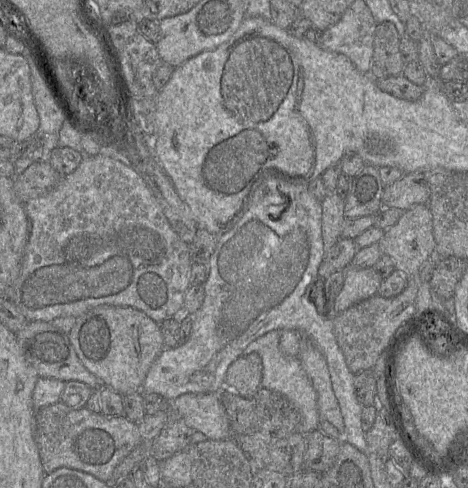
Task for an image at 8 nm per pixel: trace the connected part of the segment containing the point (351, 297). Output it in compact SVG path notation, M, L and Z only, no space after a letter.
M348 266L344 269L345 280L343 287L334 302L334 314L341 313L351 306L377 294L382 278L373 267L356 268Z

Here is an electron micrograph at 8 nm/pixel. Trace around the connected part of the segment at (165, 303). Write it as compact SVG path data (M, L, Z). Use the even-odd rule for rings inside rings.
M103 148L97 155L83 155L81 163L72 173L62 176L54 188L45 195L26 201L24 208L29 220L29 236L23 253L20 274L13 285L11 302L30 322L51 322L54 319L67 316L77 318L101 305L133 307L144 312L157 323L182 312L185 292L191 286L192 258L190 247L180 239L171 227L164 215L163 207L146 180L128 162L122 162L118 158L112 157Z

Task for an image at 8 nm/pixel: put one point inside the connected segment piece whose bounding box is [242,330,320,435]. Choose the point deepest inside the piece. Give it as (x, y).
(281, 373)

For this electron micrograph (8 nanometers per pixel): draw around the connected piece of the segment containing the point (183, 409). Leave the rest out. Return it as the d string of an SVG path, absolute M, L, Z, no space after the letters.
M218 393L181 395L171 402L171 410L207 439L232 438L230 420Z

